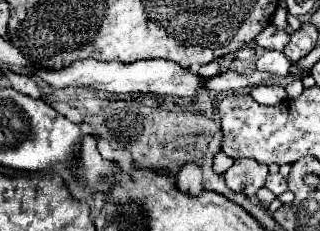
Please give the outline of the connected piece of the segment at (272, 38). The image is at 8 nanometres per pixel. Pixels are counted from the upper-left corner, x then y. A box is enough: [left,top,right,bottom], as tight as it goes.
[255,25,289,51]

